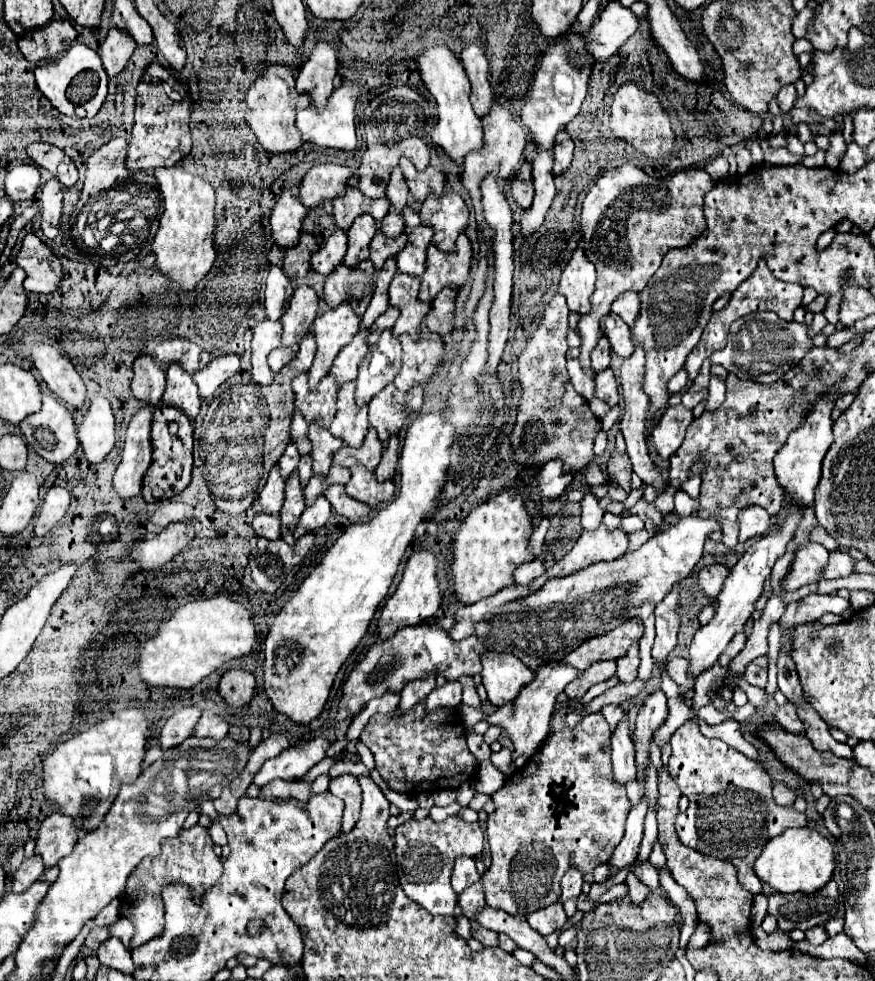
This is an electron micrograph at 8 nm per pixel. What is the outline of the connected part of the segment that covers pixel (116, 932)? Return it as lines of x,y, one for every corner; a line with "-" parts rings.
117,920
111,928
109,928
109,934
119,938
127,948
129,948
129,940
133,936
133,924
129,920

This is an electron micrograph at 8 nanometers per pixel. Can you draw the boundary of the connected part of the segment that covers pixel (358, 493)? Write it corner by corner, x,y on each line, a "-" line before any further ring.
355,464
355,466
351,468
351,480
349,480
349,484
345,486
345,492
347,492
351,498
355,498
355,500
367,504
369,508
377,508
379,504
389,502
389,500
393,498
395,486
393,486
391,480
387,480
385,484
379,484
379,482
375,480
375,474
373,474
373,472
369,472
369,470
367,470
365,466
361,466
361,464

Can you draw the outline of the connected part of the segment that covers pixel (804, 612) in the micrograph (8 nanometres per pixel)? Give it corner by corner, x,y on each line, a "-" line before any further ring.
811,594
805,596
799,602
793,602
787,606
779,628
789,628
791,634
791,650
793,650
793,628
797,624
807,624
807,622
815,622
819,620
823,614
833,612
833,614
843,614
849,608
849,600
843,600
839,596
821,596
821,594

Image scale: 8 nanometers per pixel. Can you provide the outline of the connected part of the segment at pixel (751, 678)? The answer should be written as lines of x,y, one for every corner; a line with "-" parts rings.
765,656
763,658
757,658
753,660
749,666
747,666
747,672
745,672
745,680
757,688
765,688
767,684
767,660

